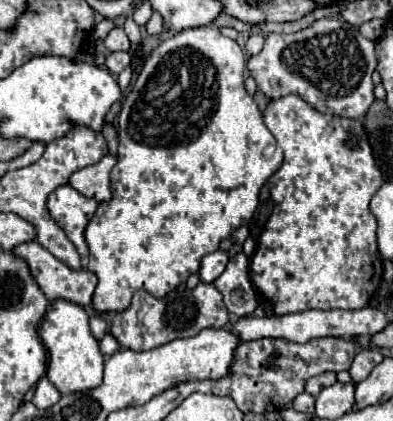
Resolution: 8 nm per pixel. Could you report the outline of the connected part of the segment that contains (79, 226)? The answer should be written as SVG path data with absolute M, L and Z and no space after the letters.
M69 184L59 186L49 196L49 212L59 222L59 226L65 230L69 240L77 246L83 260L89 258L89 246L85 244L85 228L89 220L93 218L99 202L93 198L87 198L79 194Z

